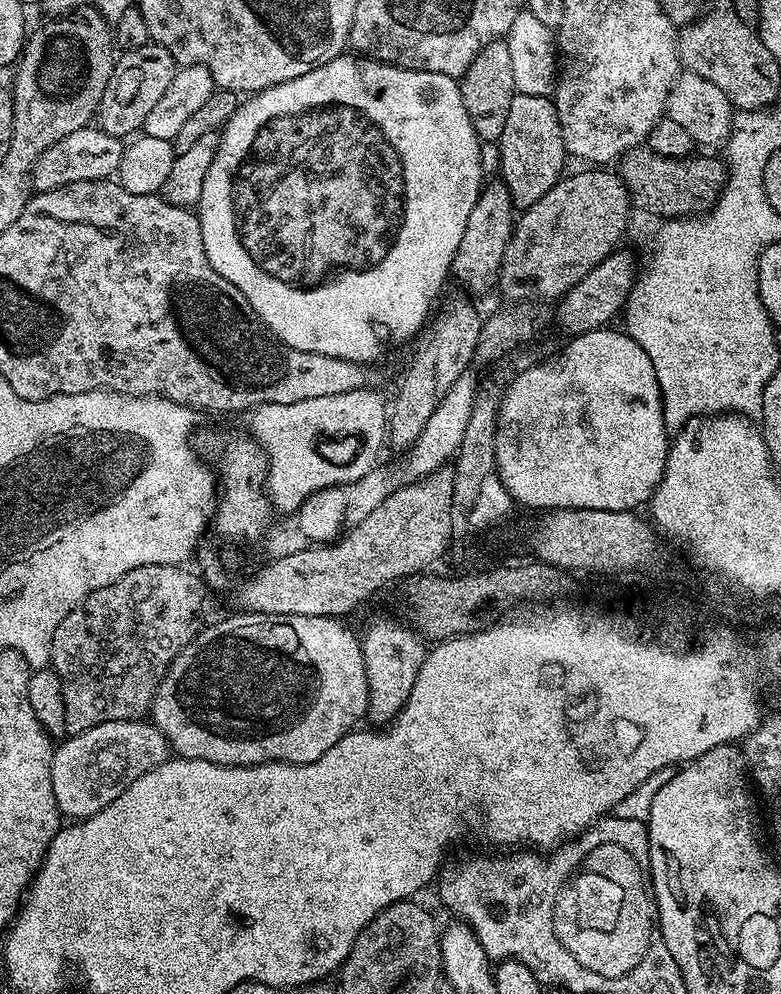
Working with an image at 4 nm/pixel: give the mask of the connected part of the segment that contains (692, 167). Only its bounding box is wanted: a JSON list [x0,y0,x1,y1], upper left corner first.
[618,146,728,218]

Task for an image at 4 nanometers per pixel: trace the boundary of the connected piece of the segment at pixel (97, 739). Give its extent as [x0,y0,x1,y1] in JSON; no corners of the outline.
[51,720,170,819]

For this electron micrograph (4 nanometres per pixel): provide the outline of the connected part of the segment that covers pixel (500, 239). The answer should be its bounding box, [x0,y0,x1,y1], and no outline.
[451,178,514,296]

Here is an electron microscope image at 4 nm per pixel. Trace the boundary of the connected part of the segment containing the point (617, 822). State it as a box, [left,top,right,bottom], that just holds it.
[440,814,650,962]

